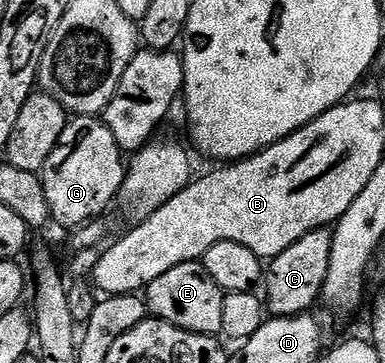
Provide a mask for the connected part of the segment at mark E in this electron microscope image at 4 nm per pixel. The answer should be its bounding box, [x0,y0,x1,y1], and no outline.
[144,262,225,338]

